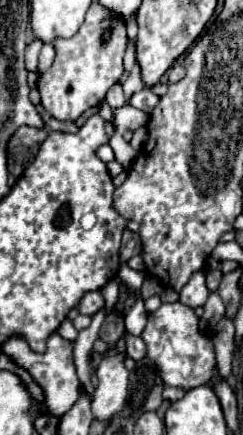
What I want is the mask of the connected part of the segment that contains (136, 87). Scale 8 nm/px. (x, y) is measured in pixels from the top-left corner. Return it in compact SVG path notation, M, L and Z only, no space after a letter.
M135 65L135 67L133 67L133 73L129 75L129 79L123 83L123 91L125 91L125 103L129 103L131 95L133 95L133 93L137 93L137 91L141 91L143 87L145 87L145 85L143 85L143 81L141 81L139 67Z

